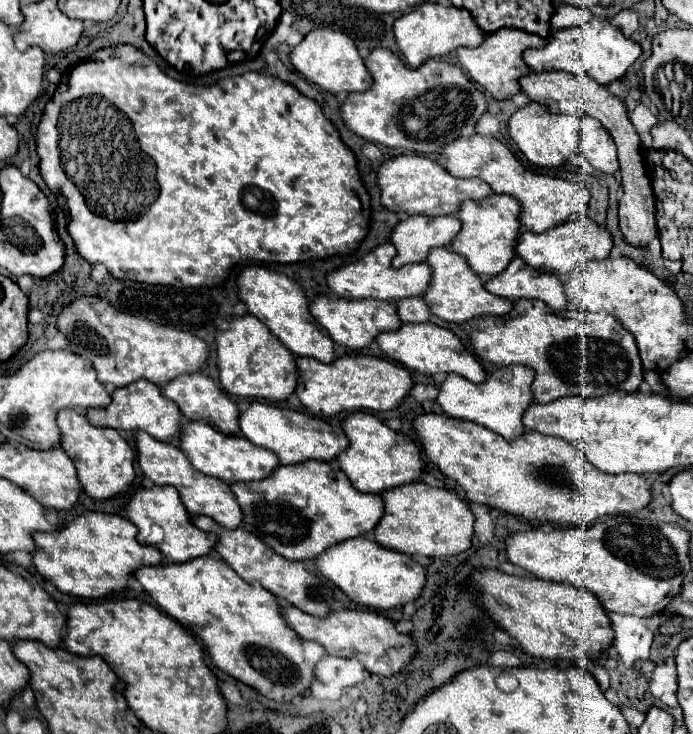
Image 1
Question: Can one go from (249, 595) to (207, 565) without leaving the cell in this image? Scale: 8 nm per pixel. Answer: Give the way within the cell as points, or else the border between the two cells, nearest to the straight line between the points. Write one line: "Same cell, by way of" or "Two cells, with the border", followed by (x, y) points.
Same cell, by way of (219, 594)

